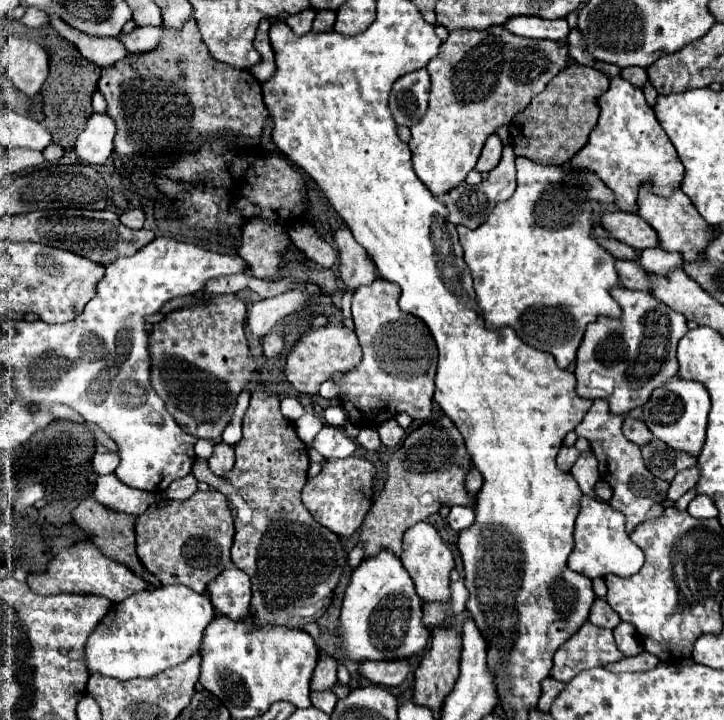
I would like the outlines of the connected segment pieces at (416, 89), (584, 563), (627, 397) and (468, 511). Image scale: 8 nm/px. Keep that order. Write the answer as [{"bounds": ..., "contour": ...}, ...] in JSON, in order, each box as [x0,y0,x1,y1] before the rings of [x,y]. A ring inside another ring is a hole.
[{"bounds":[390,69,430,127],"contour":[[[426,69],[400,77],[390,91],[390,109],[396,125],[414,127],[428,109],[430,75]]]},{"bounds":[568,495,644,579],"contour":[[[588,495],[582,497],[580,513],[576,517],[576,529],[574,529],[574,551],[568,557],[568,567],[580,575],[586,575],[588,579],[606,577],[608,573],[628,577],[640,571],[644,563],[640,563],[640,551],[638,545],[634,545],[624,529],[624,515],[608,503],[592,499]]]},{"bounds":[576,285,688,417],"contour":[[[618,285],[612,289],[612,297],[622,307],[622,315],[618,319],[598,317],[598,321],[588,325],[584,341],[578,349],[576,379],[578,393],[582,397],[606,399],[610,403],[610,411],[624,417],[632,409],[644,405],[656,387],[662,387],[678,373],[676,347],[678,341],[686,335],[688,325],[684,315],[672,311],[648,291],[632,291]],[[594,371],[610,381],[610,391],[590,387],[590,375]]]},{"bounds":[448,507,474,531],"contour":[[[452,507],[448,515],[448,523],[454,531],[462,531],[474,523],[474,509],[472,507]]]}]

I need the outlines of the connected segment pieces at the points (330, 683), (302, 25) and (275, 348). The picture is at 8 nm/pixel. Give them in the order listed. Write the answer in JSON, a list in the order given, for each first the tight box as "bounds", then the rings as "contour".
[{"bounds":[310,657,338,691],"contour":[[[320,657],[318,665],[312,675],[310,689],[312,691],[326,691],[334,687],[334,675],[336,675],[336,665],[338,661],[334,657]]]},{"bounds":[280,9,316,35],"contour":[[[306,9],[306,11],[302,11],[302,13],[298,13],[298,15],[280,15],[280,19],[284,21],[284,23],[288,23],[290,27],[292,27],[292,31],[294,33],[298,33],[298,35],[304,35],[304,33],[308,33],[310,29],[312,29],[312,21],[314,21],[314,17],[316,17],[316,9]]]},{"bounds":[262,333,284,357],"contour":[[[270,333],[270,335],[266,335],[266,337],[262,339],[262,345],[264,345],[264,355],[266,355],[266,357],[276,357],[276,355],[282,351],[284,341],[282,341],[280,335]]]}]

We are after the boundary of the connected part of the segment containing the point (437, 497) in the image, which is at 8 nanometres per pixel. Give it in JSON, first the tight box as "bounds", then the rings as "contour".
{"bounds":[360,415,472,557],"contour":[[[446,415],[412,431],[390,455],[384,491],[378,501],[374,501],[360,529],[360,545],[364,547],[366,557],[372,557],[382,549],[392,549],[400,555],[402,535],[416,521],[434,515],[442,505],[470,505],[470,493],[464,489],[464,477],[470,465],[472,459],[466,451],[464,439]]]}

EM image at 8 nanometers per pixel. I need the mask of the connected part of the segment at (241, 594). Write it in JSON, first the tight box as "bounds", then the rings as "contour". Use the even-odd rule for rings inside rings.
{"bounds":[208,567,252,619],"contour":[[[232,567],[224,569],[210,585],[208,585],[210,601],[214,609],[230,619],[242,619],[248,615],[252,591],[250,591],[250,579],[244,575],[244,571]]]}

